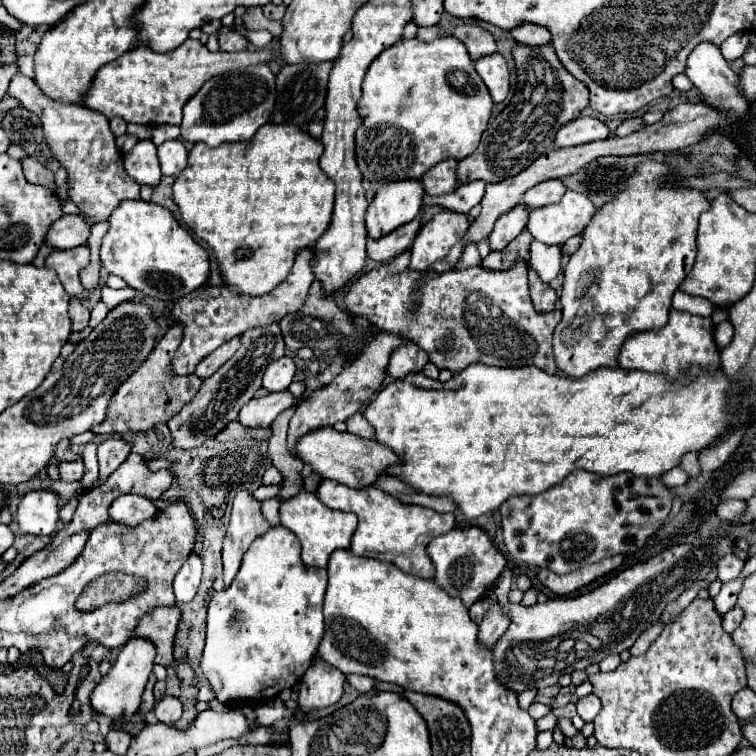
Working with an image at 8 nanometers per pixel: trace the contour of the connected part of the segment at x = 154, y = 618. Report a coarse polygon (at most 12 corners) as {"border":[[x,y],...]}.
{"border":[[157,607],[135,635],[157,645],[155,663],[173,665],[179,607]]}

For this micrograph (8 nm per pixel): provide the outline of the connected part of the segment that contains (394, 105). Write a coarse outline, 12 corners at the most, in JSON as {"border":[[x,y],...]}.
{"border":[[455,37],[369,65],[357,167],[419,179],[471,155],[493,99]]}

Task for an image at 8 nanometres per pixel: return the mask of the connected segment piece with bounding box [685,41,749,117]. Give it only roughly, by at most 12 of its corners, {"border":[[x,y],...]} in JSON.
{"border":[[703,41],[691,51],[685,75],[709,105],[747,113],[737,73],[721,49]]}

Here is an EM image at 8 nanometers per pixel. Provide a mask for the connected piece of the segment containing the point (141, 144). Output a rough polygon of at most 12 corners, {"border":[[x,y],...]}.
{"border":[[137,141],[123,155],[125,171],[141,185],[155,187],[161,179],[157,147]]}

